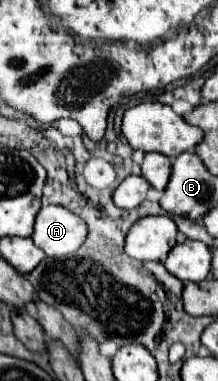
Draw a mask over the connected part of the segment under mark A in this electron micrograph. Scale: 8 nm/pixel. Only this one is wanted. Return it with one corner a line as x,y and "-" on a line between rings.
45,205
35,217
31,239
45,251
47,257
73,255
87,237
87,225
61,205

